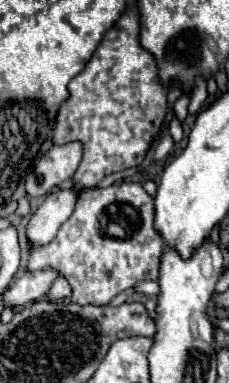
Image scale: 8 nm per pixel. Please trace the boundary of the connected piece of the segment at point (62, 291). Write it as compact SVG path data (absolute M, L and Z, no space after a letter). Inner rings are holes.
M59 276L59 278L53 282L51 290L49 290L49 298L51 298L53 302L57 302L57 300L63 300L63 298L67 298L67 296L71 296L69 282L67 282L63 276Z

